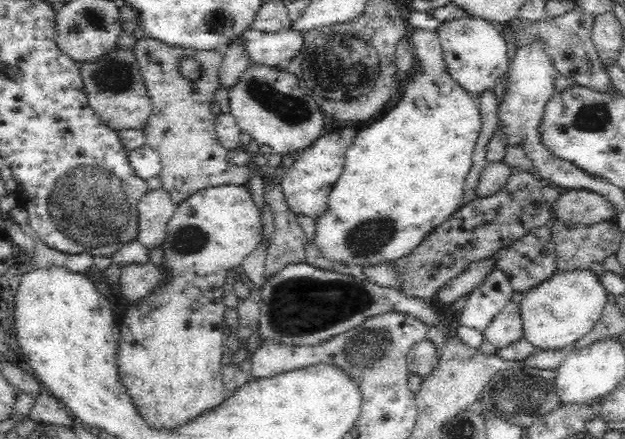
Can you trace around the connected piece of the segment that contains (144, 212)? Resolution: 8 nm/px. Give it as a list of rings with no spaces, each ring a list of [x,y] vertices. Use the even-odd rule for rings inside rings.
[[[165,188],[149,190],[137,207],[139,242],[149,249],[160,247],[167,239],[167,225],[173,219],[177,206]]]

